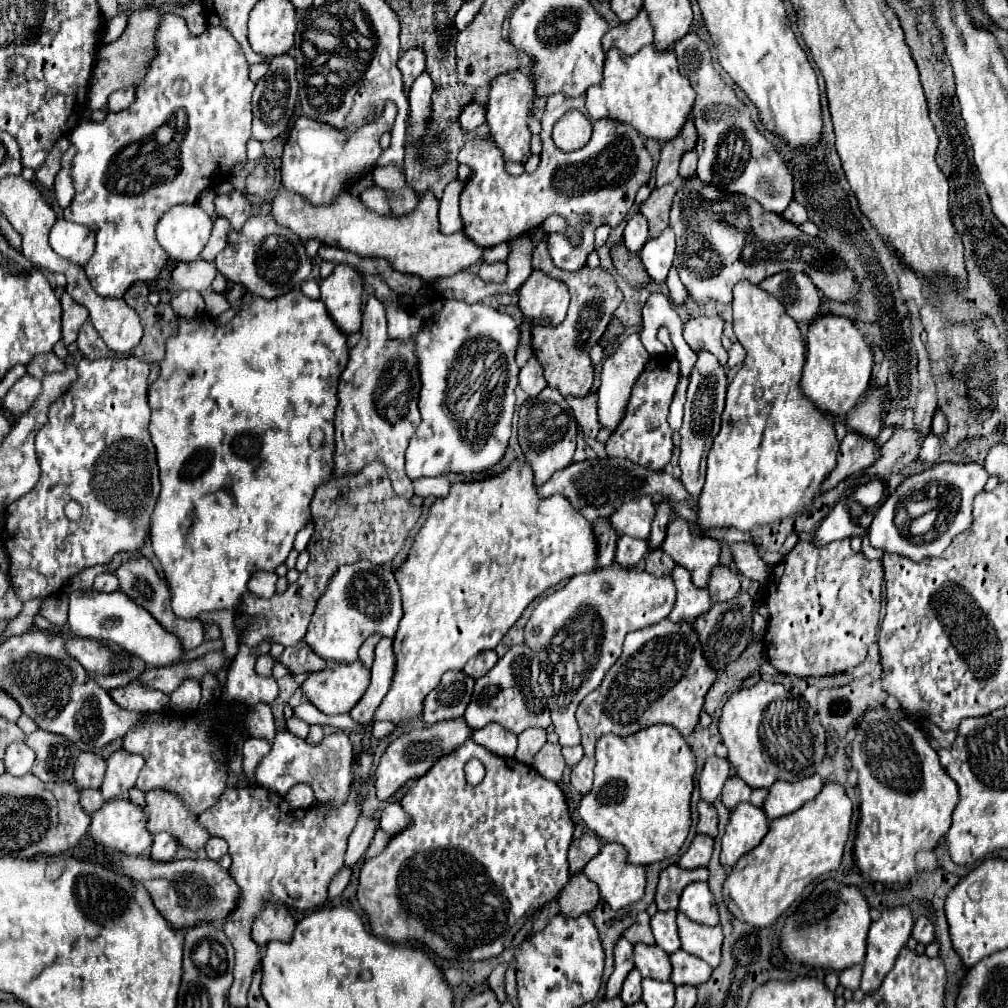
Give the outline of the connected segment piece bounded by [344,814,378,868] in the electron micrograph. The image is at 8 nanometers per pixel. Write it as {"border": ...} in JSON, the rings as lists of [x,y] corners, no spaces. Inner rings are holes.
{"border":[[[364,814],[358,818],[358,822],[350,834],[350,840],[348,840],[346,862],[344,862],[346,866],[352,868],[360,860],[360,856],[364,856],[364,852],[366,852],[370,840],[374,838],[376,830],[378,830],[378,824],[374,818],[366,818]]]}

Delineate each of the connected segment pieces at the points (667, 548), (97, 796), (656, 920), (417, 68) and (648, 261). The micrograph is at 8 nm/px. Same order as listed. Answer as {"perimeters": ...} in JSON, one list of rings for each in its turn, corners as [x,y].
{"perimeters":[[[[676,518],[674,522],[668,524],[666,538],[660,550],[668,554],[678,566],[690,570],[692,584],[696,588],[706,588],[708,574],[718,564],[720,542],[710,536],[694,538],[688,530],[688,522]]],[[[82,790],[80,792],[80,802],[82,802],[82,808],[92,814],[96,810],[100,810],[100,806],[104,804],[104,798],[98,790]]],[[[676,910],[656,912],[650,920],[650,926],[652,926],[656,946],[666,950],[666,954],[672,954],[680,948],[680,940],[676,932]]],[[[418,46],[418,48],[406,50],[398,60],[398,68],[404,78],[404,92],[408,92],[412,82],[426,70],[426,58],[424,58],[422,48]]],[[[666,228],[658,238],[650,238],[638,252],[648,276],[654,282],[662,284],[666,280],[668,270],[674,260],[674,248],[676,248],[674,232],[672,228]]]]}

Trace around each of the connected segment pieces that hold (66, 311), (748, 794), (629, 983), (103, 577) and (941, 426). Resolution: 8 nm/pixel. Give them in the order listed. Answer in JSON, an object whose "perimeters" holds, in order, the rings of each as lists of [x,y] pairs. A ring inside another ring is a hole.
{"perimeters":[[[[66,292],[60,298],[62,302],[62,342],[68,346],[78,338],[80,326],[88,320],[88,310],[76,304]]],[[[736,776],[728,778],[728,782],[724,784],[722,788],[722,794],[720,794],[720,800],[722,804],[732,810],[736,804],[740,802],[750,802],[752,800],[752,788],[750,786],[744,786],[744,782]]],[[[632,968],[630,974],[626,976],[624,986],[622,986],[622,992],[620,992],[620,998],[622,998],[624,1004],[634,1004],[634,1002],[640,1000],[640,992],[642,992],[640,990],[640,980],[642,980],[640,972],[636,968]]],[[[98,574],[94,580],[96,592],[114,592],[116,588],[118,588],[118,582],[116,582],[114,574]]],[[[936,412],[934,414],[934,422],[932,422],[932,434],[934,436],[938,436],[938,438],[944,438],[944,434],[946,434],[946,430],[948,430],[948,422],[946,422],[946,418],[944,418],[944,414],[942,412]]]]}

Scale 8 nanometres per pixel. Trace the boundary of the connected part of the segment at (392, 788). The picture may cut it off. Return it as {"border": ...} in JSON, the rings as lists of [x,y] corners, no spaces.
{"border":[[[462,718],[456,720],[444,720],[440,724],[434,724],[430,728],[420,728],[420,730],[410,730],[408,734],[402,734],[398,740],[394,740],[386,752],[380,758],[378,770],[376,770],[376,792],[378,792],[378,800],[388,800],[390,796],[394,796],[408,780],[412,778],[422,778],[434,764],[438,758],[452,754],[456,748],[460,748],[460,744],[464,744],[466,740],[472,738],[472,728],[466,726],[466,722]]]}

